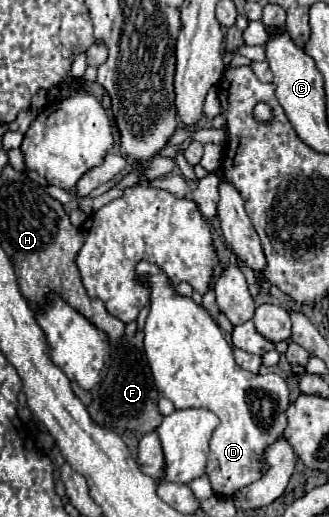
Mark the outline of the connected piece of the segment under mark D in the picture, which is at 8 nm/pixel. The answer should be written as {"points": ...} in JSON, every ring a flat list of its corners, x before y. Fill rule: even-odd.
{"points":[[140,262,138,274,150,276,150,314,146,318,144,326,144,350,146,358,154,376,154,382,158,386,158,392,168,398,176,410,186,408,206,408,212,410,220,418,220,426,214,430,210,438,210,454,208,454,208,478,212,482,212,488,220,496,234,496,240,488,256,482,264,476,266,464,262,462,262,456,270,444,274,444,286,428,286,410,290,406,290,392,286,386,286,380,278,374,252,374,248,370,242,370,234,356,232,346,224,340,222,330,218,324,210,318,210,314,204,310,204,306,198,306,192,298,178,296,174,286,168,282,166,274,160,272,154,264]]}

